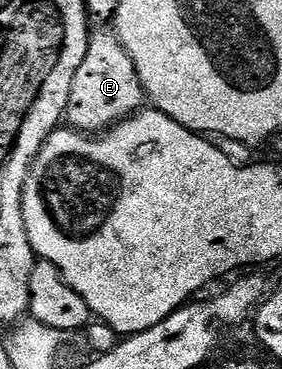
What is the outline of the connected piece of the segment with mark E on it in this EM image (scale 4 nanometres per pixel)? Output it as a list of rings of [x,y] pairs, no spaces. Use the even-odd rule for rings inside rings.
[[[94,32],[89,39],[87,55],[79,71],[75,71],[75,79],[71,83],[67,110],[68,124],[82,133],[96,135],[112,129],[118,121],[133,116],[146,101],[145,88],[139,79],[139,71],[135,71],[135,63],[131,55],[127,55],[116,32]]]

